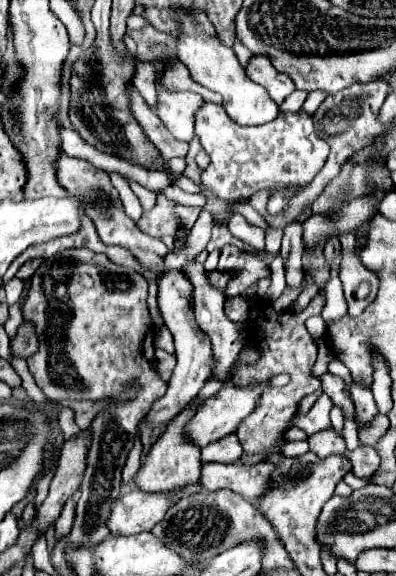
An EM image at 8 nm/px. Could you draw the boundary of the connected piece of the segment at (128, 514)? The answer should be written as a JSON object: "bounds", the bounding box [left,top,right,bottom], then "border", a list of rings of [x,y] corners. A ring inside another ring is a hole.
{"bounds":[106,485,200,535],"border":[[[200,485],[186,487],[184,491],[176,491],[176,495],[154,495],[144,491],[128,491],[112,501],[112,513],[106,521],[106,527],[112,535],[138,535],[142,531],[150,531],[160,519],[164,519],[166,511],[180,499],[192,493],[198,493]]]}

